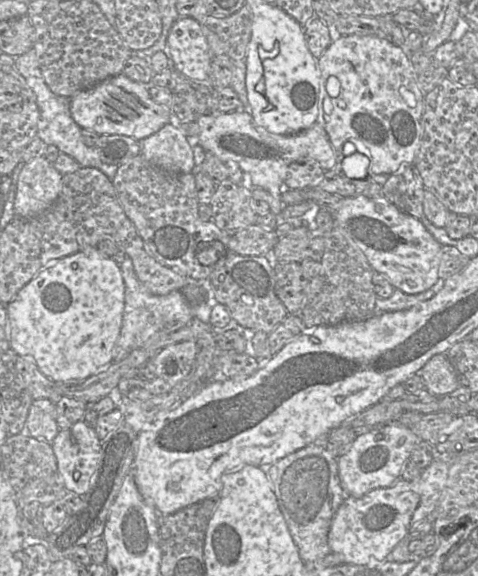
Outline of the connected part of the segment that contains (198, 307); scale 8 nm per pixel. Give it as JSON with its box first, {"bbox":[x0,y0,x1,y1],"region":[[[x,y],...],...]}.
{"bbox":[114,256,213,361],"region":[[[127,256],[120,264],[125,285],[125,304],[123,323],[120,336],[114,348],[114,361],[123,360],[132,351],[142,346],[154,333],[164,327],[173,327],[176,323],[187,323],[193,318],[209,322],[213,298],[202,299],[195,304],[189,304],[180,290],[174,290],[166,295],[156,295],[146,289],[139,281],[132,260]]]}

